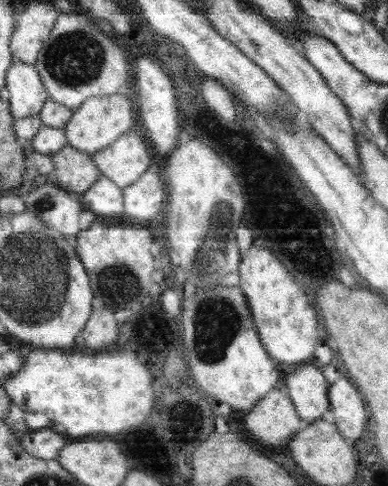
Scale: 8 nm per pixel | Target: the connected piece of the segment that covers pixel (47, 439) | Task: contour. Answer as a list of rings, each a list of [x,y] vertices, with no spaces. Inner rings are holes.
[[[51,425],[40,430],[26,430],[20,440],[33,456],[58,460],[67,444],[65,437],[67,436],[63,431]]]

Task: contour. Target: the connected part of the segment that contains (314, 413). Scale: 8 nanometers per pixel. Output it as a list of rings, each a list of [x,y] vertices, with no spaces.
[[[301,364],[283,380],[286,392],[299,419],[305,424],[321,418],[328,410],[328,383],[321,370],[312,364]]]

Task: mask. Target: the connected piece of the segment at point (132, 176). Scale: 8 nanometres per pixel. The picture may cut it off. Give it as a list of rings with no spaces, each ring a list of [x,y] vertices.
[[[133,128],[122,134],[111,147],[97,152],[94,160],[103,176],[124,190],[150,171],[153,162],[150,147],[150,142]]]

